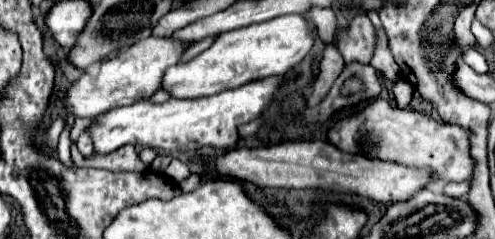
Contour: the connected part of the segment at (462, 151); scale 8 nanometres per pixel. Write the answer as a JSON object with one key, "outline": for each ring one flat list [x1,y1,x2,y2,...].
{"outline":[[384,99,370,101,364,109,350,117,344,115,328,129,326,137,332,145,346,153,396,161,408,167,428,167,436,179,444,181,464,181,474,171,468,137,462,129,452,127,450,123,434,121,432,117,414,109,396,109]]}

